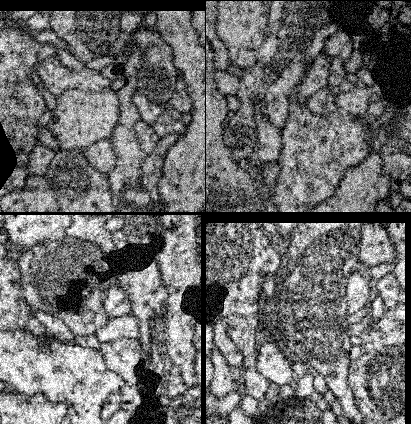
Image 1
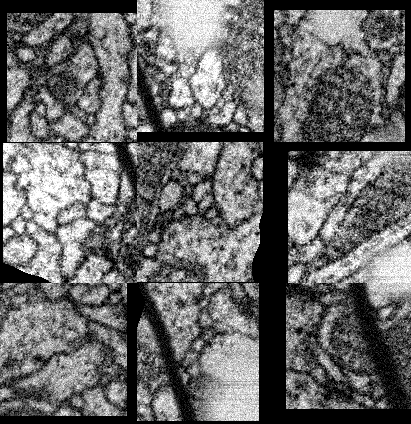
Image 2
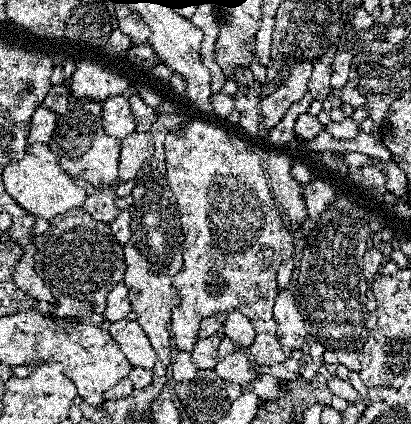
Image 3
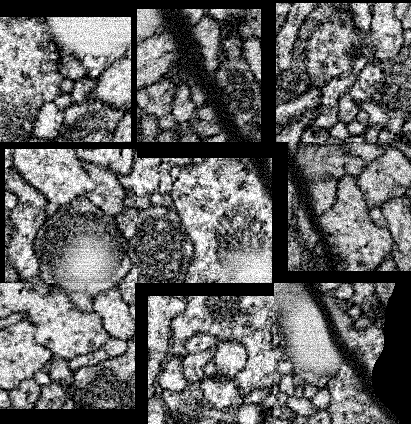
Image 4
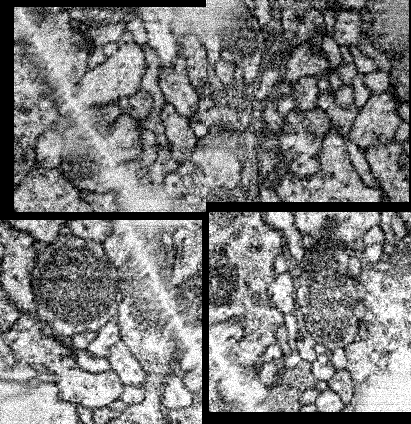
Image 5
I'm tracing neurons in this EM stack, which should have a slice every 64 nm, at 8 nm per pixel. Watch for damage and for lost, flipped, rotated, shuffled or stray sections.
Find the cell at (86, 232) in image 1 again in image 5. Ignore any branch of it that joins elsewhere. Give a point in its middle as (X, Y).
(89, 224)

